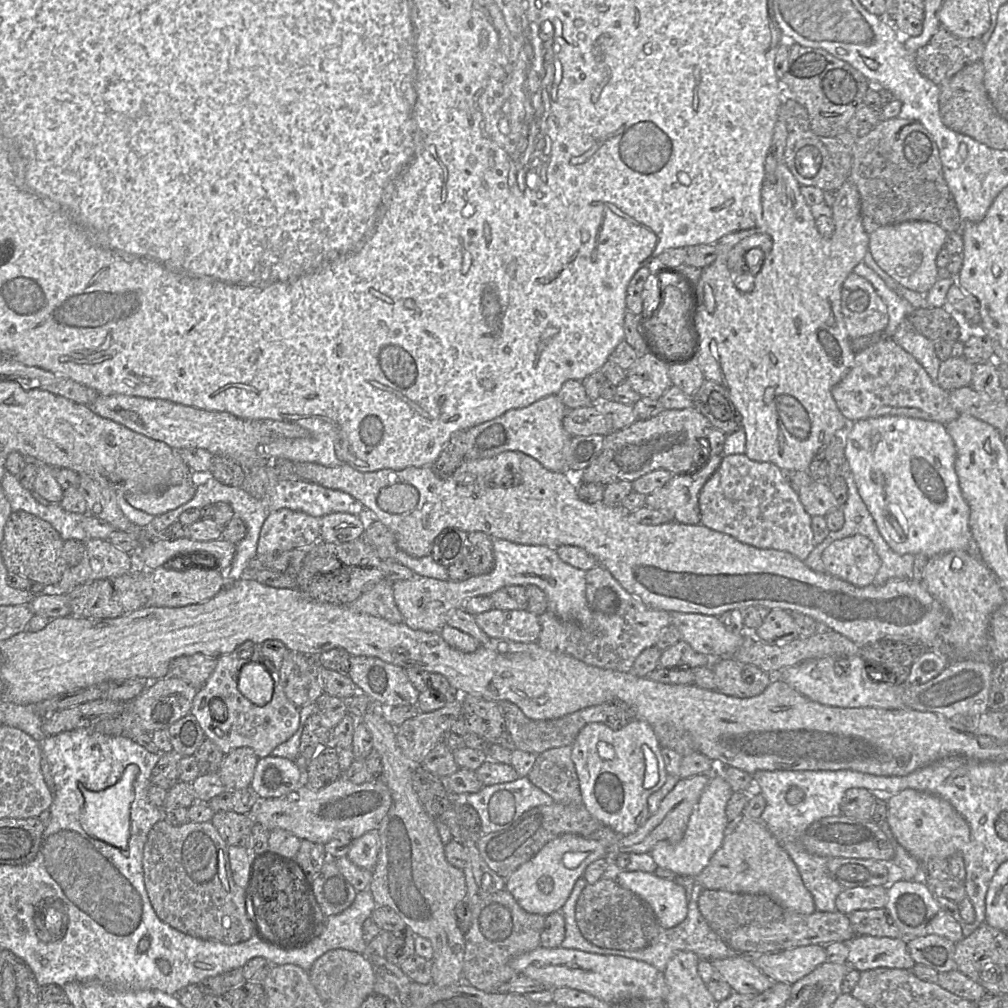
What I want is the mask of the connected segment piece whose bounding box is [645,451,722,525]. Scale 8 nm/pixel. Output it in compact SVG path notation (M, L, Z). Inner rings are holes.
M707 455L707 463L693 473L674 475L665 485L648 494L645 505L670 515L671 521L695 525L700 523L699 493L717 470L721 455Z

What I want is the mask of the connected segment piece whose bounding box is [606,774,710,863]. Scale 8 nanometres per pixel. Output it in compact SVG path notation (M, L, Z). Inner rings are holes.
M699 774L690 778L679 779L674 788L662 799L658 811L650 815L647 821L635 832L622 837L616 844L609 845L606 859L615 861L621 853L649 853L660 841L671 844L683 838L690 815L697 805L701 794L710 780L710 774Z

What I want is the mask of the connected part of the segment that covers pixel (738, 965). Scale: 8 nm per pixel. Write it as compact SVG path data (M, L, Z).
M744 954L712 960L711 963L733 992L758 996L774 983L780 983L773 982Z

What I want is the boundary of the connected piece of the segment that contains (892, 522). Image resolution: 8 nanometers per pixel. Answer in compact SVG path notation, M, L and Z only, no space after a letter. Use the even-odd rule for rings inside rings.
M881 416L855 421L847 435L844 455L858 493L879 533L897 554L923 554L927 558L954 550L967 551L974 540L969 527L970 510L962 496L954 462L956 448L945 425L919 418Z

